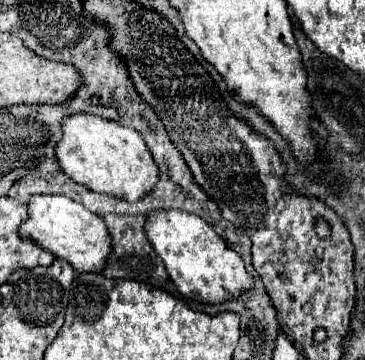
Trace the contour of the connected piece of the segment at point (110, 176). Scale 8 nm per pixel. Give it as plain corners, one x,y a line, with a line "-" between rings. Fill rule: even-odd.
77,113
61,121
61,131
63,137
55,147
55,159
67,177
89,187
91,191
137,201
157,183
159,169
145,147
141,133
135,129
97,115

